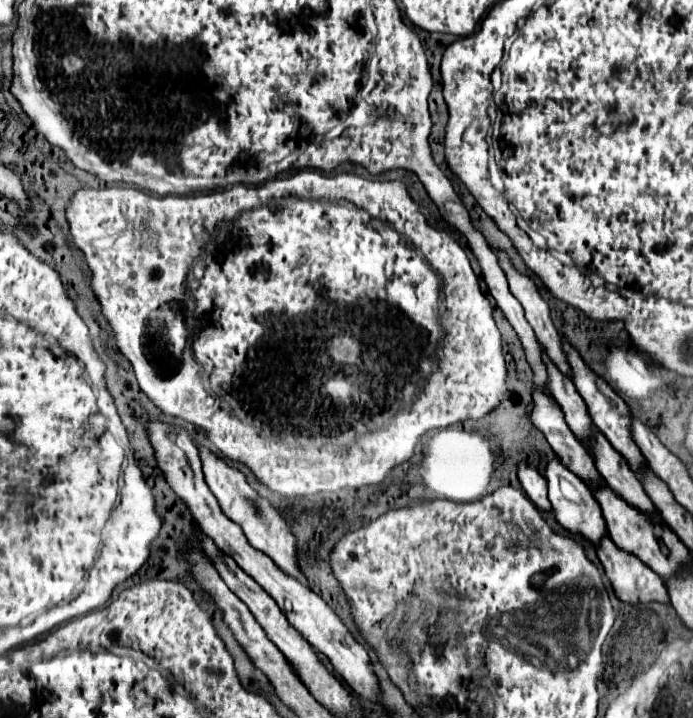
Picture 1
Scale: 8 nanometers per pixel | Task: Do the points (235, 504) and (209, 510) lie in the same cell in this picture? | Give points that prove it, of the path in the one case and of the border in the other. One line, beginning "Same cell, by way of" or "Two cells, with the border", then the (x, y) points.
Two cells, with the border (200, 457), (205, 481), (213, 495), (217, 498), (221, 511), (233, 523), (241, 527), (246, 540), (255, 549), (263, 552)

